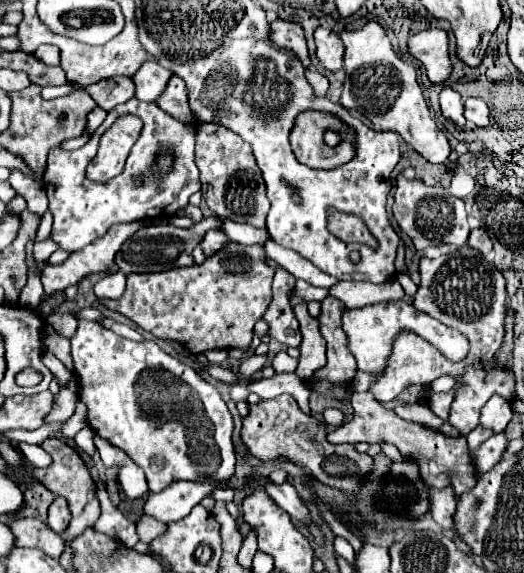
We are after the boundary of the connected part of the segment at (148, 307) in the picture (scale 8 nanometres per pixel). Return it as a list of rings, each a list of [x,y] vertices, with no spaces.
[[[229,240],[201,266],[173,268],[153,274],[129,274],[127,290],[119,300],[99,300],[101,306],[127,316],[155,338],[169,338],[193,354],[207,350],[247,348],[253,326],[273,300],[273,268],[267,264],[263,244],[239,244]]]

